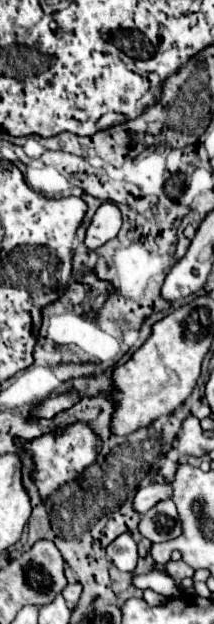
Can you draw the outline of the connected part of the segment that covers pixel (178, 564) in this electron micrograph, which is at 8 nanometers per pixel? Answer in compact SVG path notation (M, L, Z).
M169 561L169 563L165 563L165 565L157 565L155 567L157 571L161 571L161 569L165 569L173 579L177 579L177 581L181 581L181 579L185 579L185 577L193 577L193 569L185 563L185 561Z

